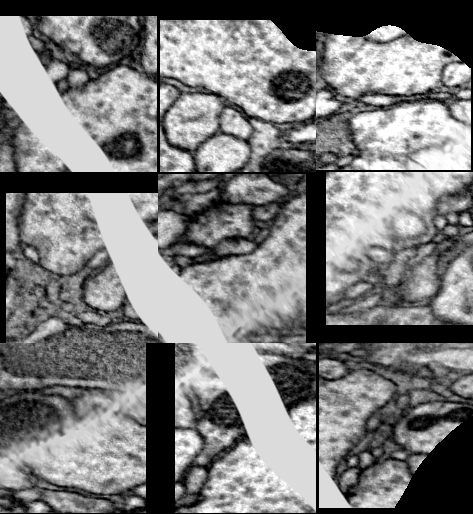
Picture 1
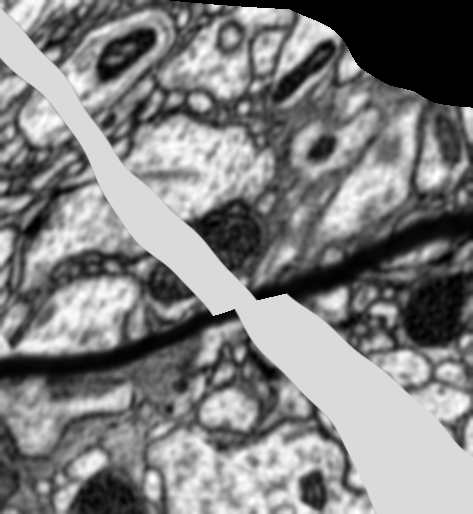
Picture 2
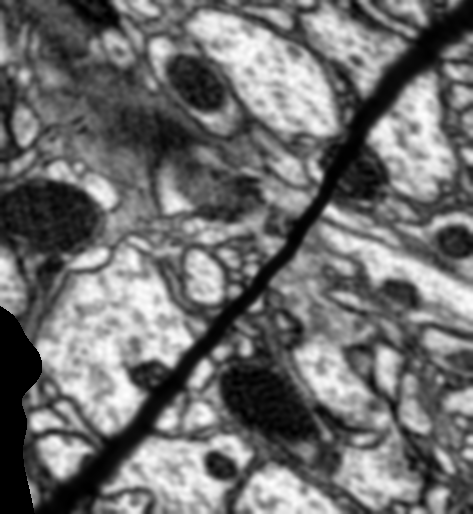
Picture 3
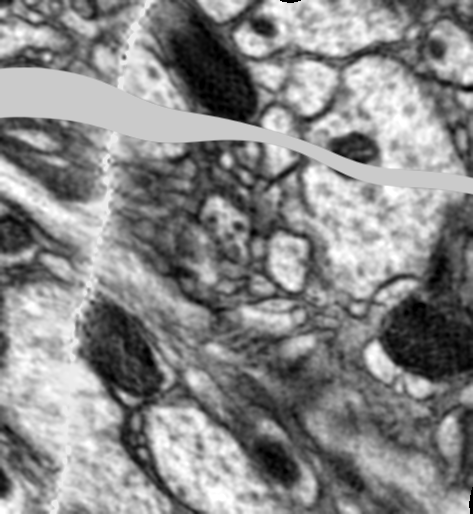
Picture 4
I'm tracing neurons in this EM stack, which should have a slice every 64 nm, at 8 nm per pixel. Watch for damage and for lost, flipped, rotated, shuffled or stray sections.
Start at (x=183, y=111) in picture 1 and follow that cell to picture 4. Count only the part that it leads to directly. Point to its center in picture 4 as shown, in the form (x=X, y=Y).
(x=307, y=92)

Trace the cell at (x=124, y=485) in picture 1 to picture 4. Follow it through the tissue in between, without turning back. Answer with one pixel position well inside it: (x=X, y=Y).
(x=206, y=469)

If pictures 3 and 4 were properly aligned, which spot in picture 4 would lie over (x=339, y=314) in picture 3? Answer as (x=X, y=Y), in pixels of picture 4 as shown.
(x=127, y=186)

